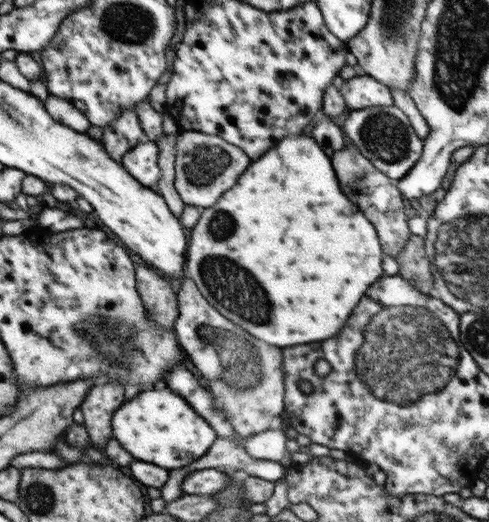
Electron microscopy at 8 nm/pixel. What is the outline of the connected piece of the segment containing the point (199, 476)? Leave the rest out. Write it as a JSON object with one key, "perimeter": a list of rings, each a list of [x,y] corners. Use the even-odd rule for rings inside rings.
{"perimeter":[[[205,468],[188,473],[182,481],[182,490],[189,495],[210,495],[224,489],[230,483],[228,470]]]}

